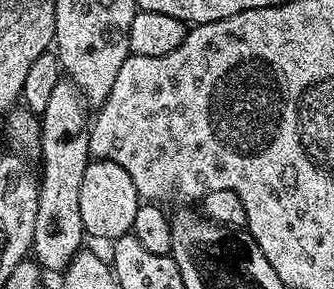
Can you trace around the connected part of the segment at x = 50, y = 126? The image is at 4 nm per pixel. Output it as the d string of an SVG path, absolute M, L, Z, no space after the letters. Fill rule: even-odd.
M63 78L55 86L47 110L39 114L41 121L41 168L39 167L39 210L35 216L32 255L46 273L64 273L73 257L82 251L81 239L87 233L79 214L79 186L83 186L83 174L89 161L89 129L91 112L81 91Z

